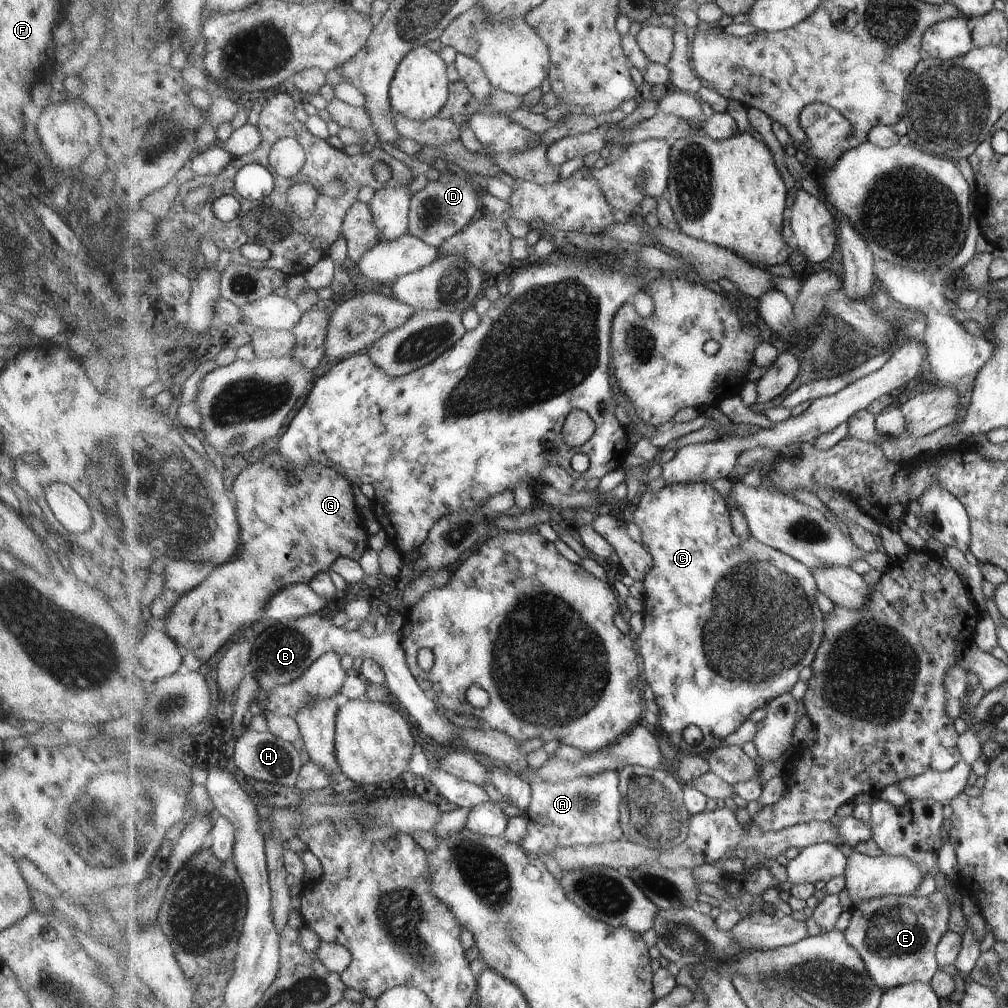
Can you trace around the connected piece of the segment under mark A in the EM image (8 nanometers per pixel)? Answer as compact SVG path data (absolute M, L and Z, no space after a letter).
M519 762L511 766L523 778L527 778L532 786L532 804L525 814L529 822L529 837L521 844L525 850L537 855L551 853L557 849L575 847L578 850L595 848L605 843L619 841L625 838L622 828L622 793L620 790L620 777L617 771L604 771L586 778L581 776L571 781L560 781L558 784L543 782L540 774L525 764Z

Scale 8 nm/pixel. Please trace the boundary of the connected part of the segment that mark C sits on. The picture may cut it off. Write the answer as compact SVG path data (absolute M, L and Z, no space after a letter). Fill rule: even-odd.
M711 483L666 484L658 492L647 489L641 496L639 505L632 512L630 519L639 527L642 533L642 545L650 552L654 559L654 566L645 578L644 587L644 629L637 637L640 647L641 661L643 662L643 679L648 682L659 708L659 727L668 735L675 746L691 755L707 755L717 748L716 738L725 744L725 740L735 733L750 717L753 712L766 707L775 698L786 693L792 693L807 674L818 656L819 648L825 637L826 616L817 604L818 583L814 572L782 551L769 547L757 541L752 535L750 538L739 537L732 526L732 515L726 499L712 486ZM689 726L696 726L702 732L702 741L689 746L683 738L683 732Z

